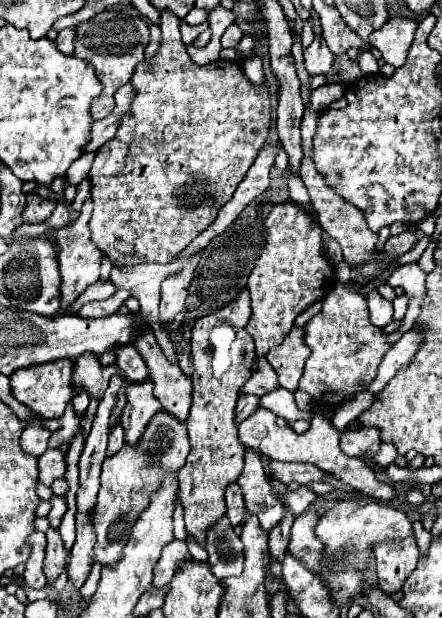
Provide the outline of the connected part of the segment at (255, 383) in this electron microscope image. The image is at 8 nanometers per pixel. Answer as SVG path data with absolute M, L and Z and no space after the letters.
M258 358L256 360L256 368L250 376L250 380L242 386L242 394L256 394L256 396L264 396L272 390L276 390L278 386L278 376L276 372L270 368L266 358Z

